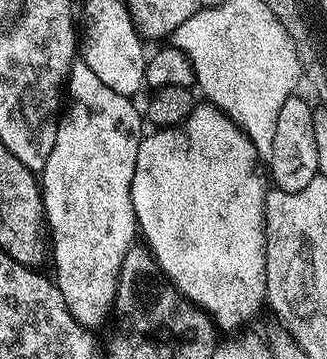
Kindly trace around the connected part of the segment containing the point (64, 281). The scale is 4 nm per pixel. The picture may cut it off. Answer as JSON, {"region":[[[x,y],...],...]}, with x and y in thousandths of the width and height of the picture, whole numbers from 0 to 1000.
{"region":[[[251,173],[217,181],[199,256],[211,276],[180,326],[162,421],[125,482],[131,599],[150,638],[150,691],[159,705],[168,699],[162,786],[187,808],[199,852],[211,852],[211,875],[223,875],[232,897],[260,914],[303,919],[343,877],[364,755],[382,708],[419,669],[401,521],[419,462],[419,418],[443,376],[443,334],[428,304],[425,312],[413,304],[416,281],[404,270],[333,251],[333,240],[321,240],[321,228],[309,228],[309,217],[297,217],[297,206]]]}

